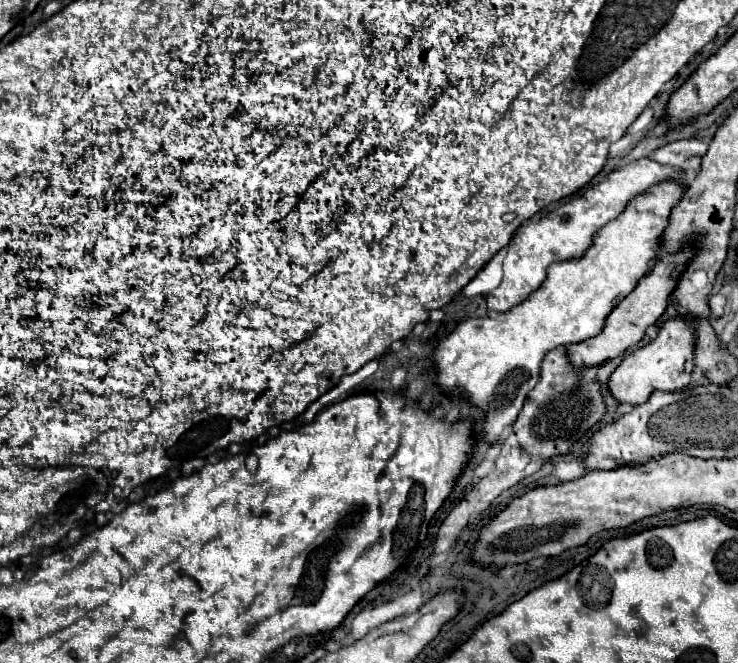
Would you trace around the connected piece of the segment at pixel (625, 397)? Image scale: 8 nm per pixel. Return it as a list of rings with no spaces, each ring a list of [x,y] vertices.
[[[671,318],[663,322],[659,334],[655,340],[651,340],[647,346],[633,350],[629,356],[623,358],[623,362],[615,368],[609,380],[611,394],[621,404],[643,404],[649,400],[653,392],[675,392],[689,384],[693,366],[695,366],[695,342],[697,334],[695,328],[685,318]]]

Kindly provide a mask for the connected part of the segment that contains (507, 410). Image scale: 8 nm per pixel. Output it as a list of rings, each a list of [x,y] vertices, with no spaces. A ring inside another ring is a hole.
[[[663,180],[661,184],[649,188],[649,192],[635,196],[635,200],[625,206],[625,212],[617,216],[617,220],[611,220],[609,224],[605,224],[605,228],[597,230],[597,236],[593,236],[593,244],[587,248],[585,256],[551,264],[547,268],[543,286],[529,294],[527,300],[523,300],[519,306],[513,306],[509,312],[497,314],[495,318],[469,318],[457,324],[453,334],[449,334],[437,346],[433,358],[437,364],[439,386],[451,394],[459,392],[467,396],[471,404],[483,408],[483,412],[487,414],[485,440],[489,444],[497,444],[507,426],[515,422],[517,414],[523,408],[525,396],[539,380],[539,366],[543,356],[557,346],[569,346],[597,336],[603,330],[605,318],[611,314],[611,310],[637,286],[639,278],[651,270],[655,258],[659,256],[661,236],[669,224],[669,214],[673,206],[679,204],[679,198],[685,194],[685,190],[687,184],[683,180]]]

